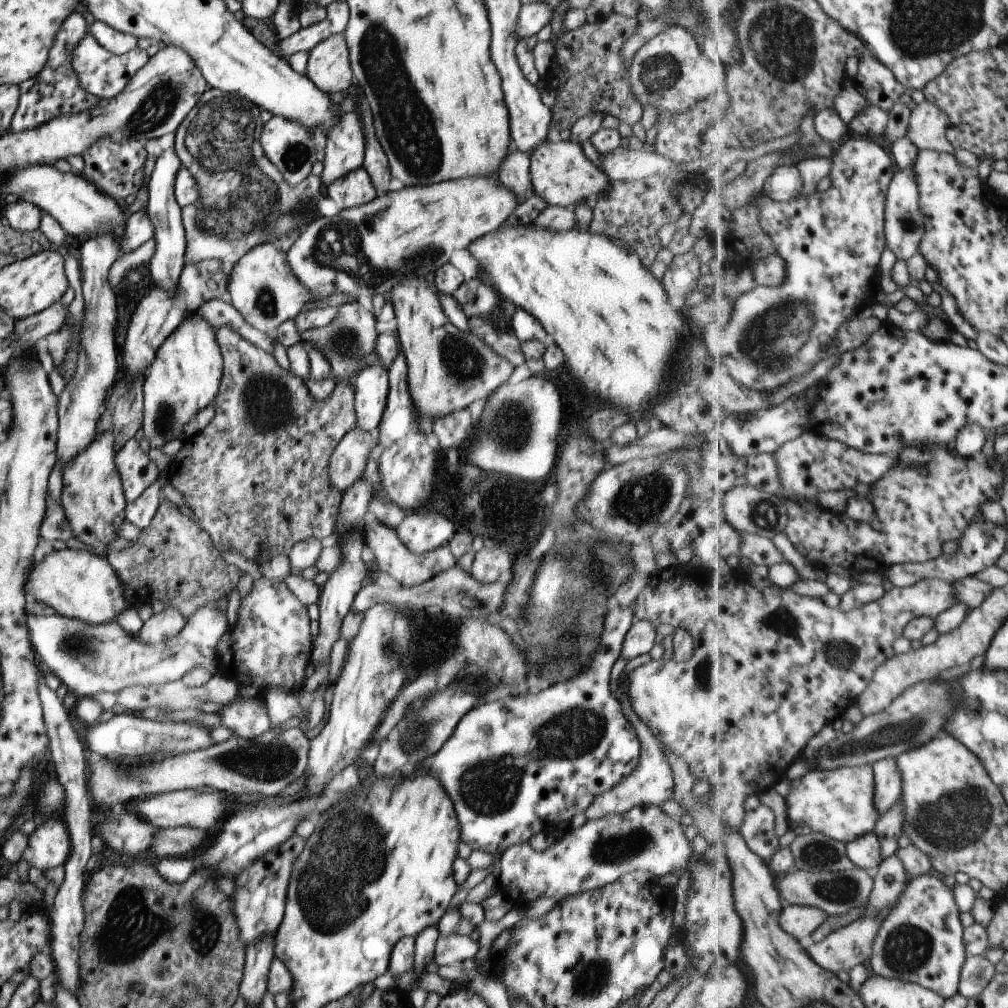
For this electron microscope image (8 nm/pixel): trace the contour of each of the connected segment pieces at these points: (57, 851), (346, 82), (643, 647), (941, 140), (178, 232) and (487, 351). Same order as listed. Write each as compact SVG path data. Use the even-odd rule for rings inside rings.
M52 816L30 835L22 857L30 867L41 871L64 866L71 852L71 837L62 818Z
M343 34L330 36L309 51L306 76L328 96L344 91L354 83Z
M635 619L625 635L620 658L630 661L642 654L650 653L655 645L656 626L646 620Z
M925 102L913 110L909 138L922 149L954 152L955 147L948 137L951 121L946 110L938 104Z
M165 148L156 160L152 178L148 182L148 206L146 206L147 216L153 229L153 238L155 241L155 252L152 256L150 266L150 276L158 287L164 287L165 290L173 291L179 288L180 274L185 266L185 231L181 222L181 207L175 200L173 190L176 176L182 169L180 158L175 152L175 148Z
M406 273L386 294L392 301L401 352L407 363L408 385L412 401L418 408L421 418L429 416L431 420L467 408L476 400L486 399L498 386L507 382L515 367L507 358L498 357L484 342L481 336L472 335L470 331L459 332L446 317L439 300L440 293L432 290L432 284L415 273Z

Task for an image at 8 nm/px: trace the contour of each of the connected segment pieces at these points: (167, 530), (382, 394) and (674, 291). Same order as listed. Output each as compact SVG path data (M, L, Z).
M168 499L160 504L150 526L142 530L142 534L138 536L138 540L132 541L130 548L125 548L120 553L112 550L107 558L109 564L116 568L121 582L135 590L139 599L159 599L166 606L174 605L186 619L206 604L222 606L222 610L226 610L230 591L237 586L243 573L239 564L230 565L224 562L221 552L215 548L210 536L190 518L189 513Z
M379 362L366 366L354 378L357 426L371 431L380 425L389 396L389 370Z
M694 251L675 256L674 262L670 264L669 268L665 271L664 278L660 280L667 296L682 296L685 298L692 290L694 290L697 286L698 280L701 278L699 266L700 260Z

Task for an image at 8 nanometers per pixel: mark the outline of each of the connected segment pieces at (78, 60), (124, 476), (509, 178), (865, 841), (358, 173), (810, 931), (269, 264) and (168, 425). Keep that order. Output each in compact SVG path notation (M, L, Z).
M89 32L75 49L72 65L80 80L80 87L102 100L112 99L120 94L127 83L135 76L135 73L149 62L149 58L147 50L142 50L139 47L135 47L130 52L122 55L111 54Z
M134 437L115 454L115 462L127 502L140 497L159 476L156 464L150 460L149 454L142 451Z
M511 141L509 152L504 162L500 164L498 178L502 178L504 186L508 186L516 195L517 202L524 202L533 194L530 179L530 160L528 153L522 153Z
M872 833L866 834L847 844L850 859L858 866L873 873L878 872L882 859L881 839Z
M363 167L335 179L323 190L323 195L336 202L341 210L370 203L378 196L370 176Z
M785 904L781 915L783 928L795 936L804 948L815 941L813 935L831 918L823 909L809 905Z
M278 243L261 244L251 249L237 260L236 265L229 268L227 300L237 312L240 312L249 326L265 334L275 335L282 323L295 319L304 306L318 299L300 283L296 273L290 269L286 256Z
M199 312L186 318L171 336L158 348L154 361L146 370L143 383L143 430L149 440L150 447L162 450L169 440L184 437L183 426L199 410L211 405L219 390L223 374L223 357L217 342L217 335L211 323L204 319Z

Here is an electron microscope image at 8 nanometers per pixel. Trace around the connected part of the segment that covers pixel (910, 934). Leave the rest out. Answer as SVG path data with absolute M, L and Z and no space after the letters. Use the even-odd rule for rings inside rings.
M933 873L911 880L899 904L895 906L886 921L881 925L876 938L873 955L873 970L877 976L912 982L941 993L950 999L958 995L961 979L969 954L965 942L965 924L962 921L961 908L958 907L955 890L946 886L942 876Z

